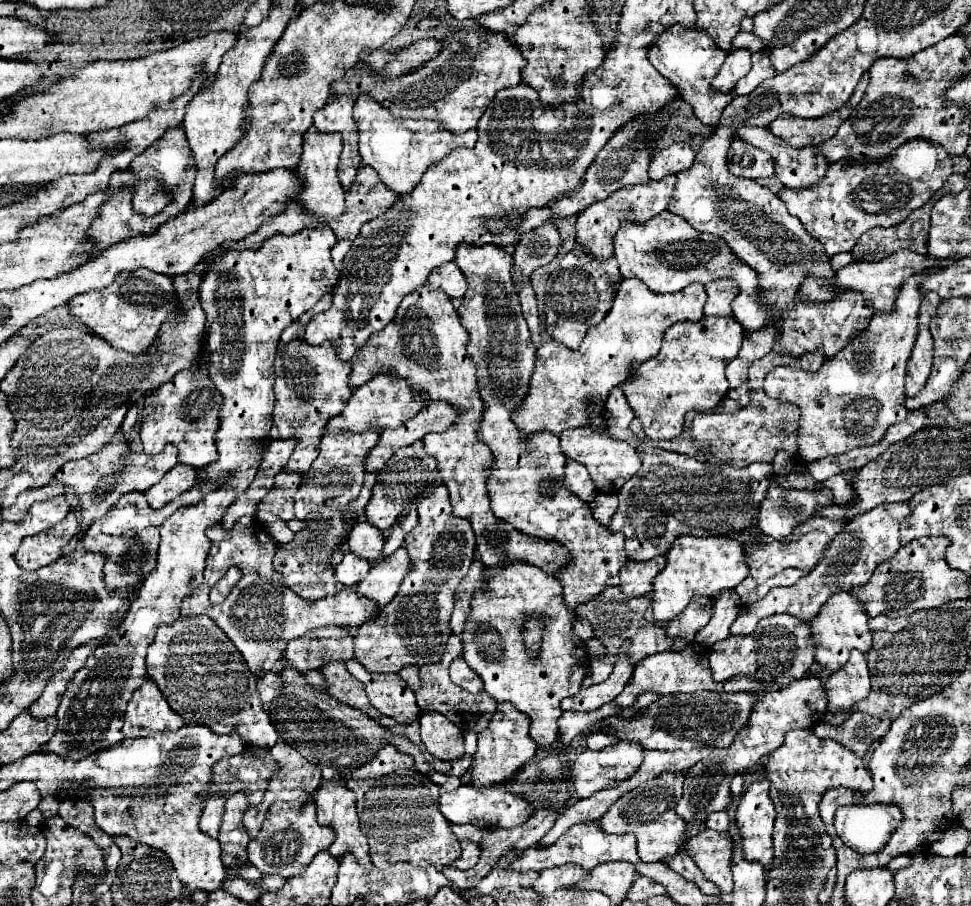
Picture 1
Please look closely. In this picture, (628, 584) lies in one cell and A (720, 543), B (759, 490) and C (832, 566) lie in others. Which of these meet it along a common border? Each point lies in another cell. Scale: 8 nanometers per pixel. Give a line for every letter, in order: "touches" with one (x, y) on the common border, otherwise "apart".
A: touches (657, 574)
B: touches (646, 560)
C: apart

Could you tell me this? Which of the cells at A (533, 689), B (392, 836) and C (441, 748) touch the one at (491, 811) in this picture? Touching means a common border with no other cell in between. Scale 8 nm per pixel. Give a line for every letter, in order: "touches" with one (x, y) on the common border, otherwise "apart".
A: apart
B: touches (440, 809)
C: apart

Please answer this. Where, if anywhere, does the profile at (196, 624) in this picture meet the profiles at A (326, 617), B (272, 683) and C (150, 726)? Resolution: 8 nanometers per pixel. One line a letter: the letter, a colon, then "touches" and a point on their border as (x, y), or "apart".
A: touches (232, 642)
B: touches (258, 692)
C: touches (166, 699)

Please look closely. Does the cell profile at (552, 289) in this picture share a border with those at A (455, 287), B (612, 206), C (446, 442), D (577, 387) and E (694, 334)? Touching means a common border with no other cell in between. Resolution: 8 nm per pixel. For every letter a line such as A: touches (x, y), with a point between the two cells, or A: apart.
A: apart
B: touches (600, 260)
C: apart
D: touches (591, 326)
E: apart

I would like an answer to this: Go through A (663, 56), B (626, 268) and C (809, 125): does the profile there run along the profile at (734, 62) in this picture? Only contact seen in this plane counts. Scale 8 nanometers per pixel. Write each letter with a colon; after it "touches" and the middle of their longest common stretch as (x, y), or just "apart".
A: touches (716, 75)
B: apart
C: apart

